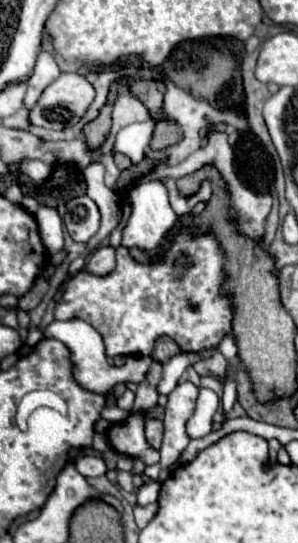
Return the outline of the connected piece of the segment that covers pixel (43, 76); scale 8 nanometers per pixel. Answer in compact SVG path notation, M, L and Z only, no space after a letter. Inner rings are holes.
M40 52L38 60L36 60L36 68L32 70L32 76L28 80L28 90L24 96L26 108L32 108L38 100L38 96L42 94L42 90L58 76L60 76L60 68L56 64L56 58L50 52Z

